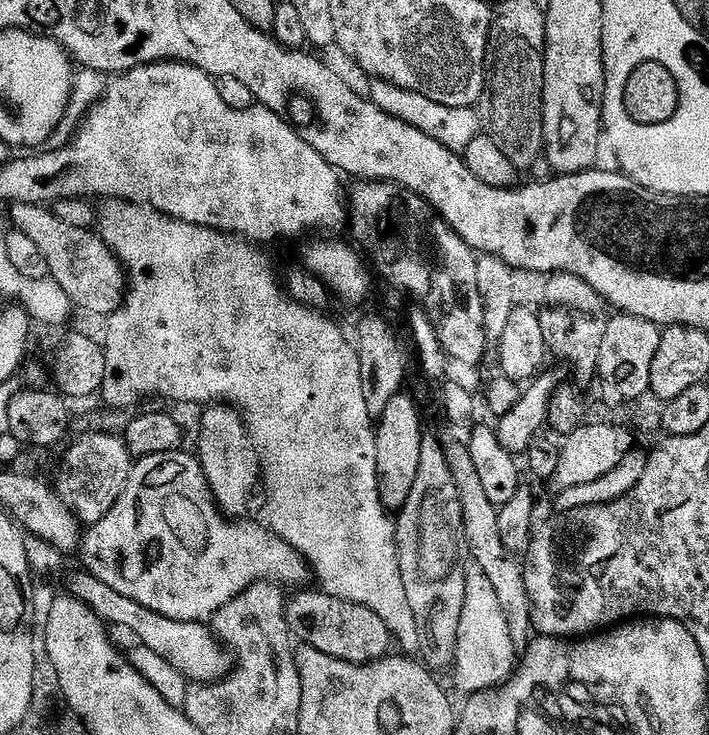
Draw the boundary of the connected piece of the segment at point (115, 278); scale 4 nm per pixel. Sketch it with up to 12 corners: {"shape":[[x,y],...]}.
{"shape":[[11,205],[84,308],[119,310],[126,272],[95,231],[41,205]]}

